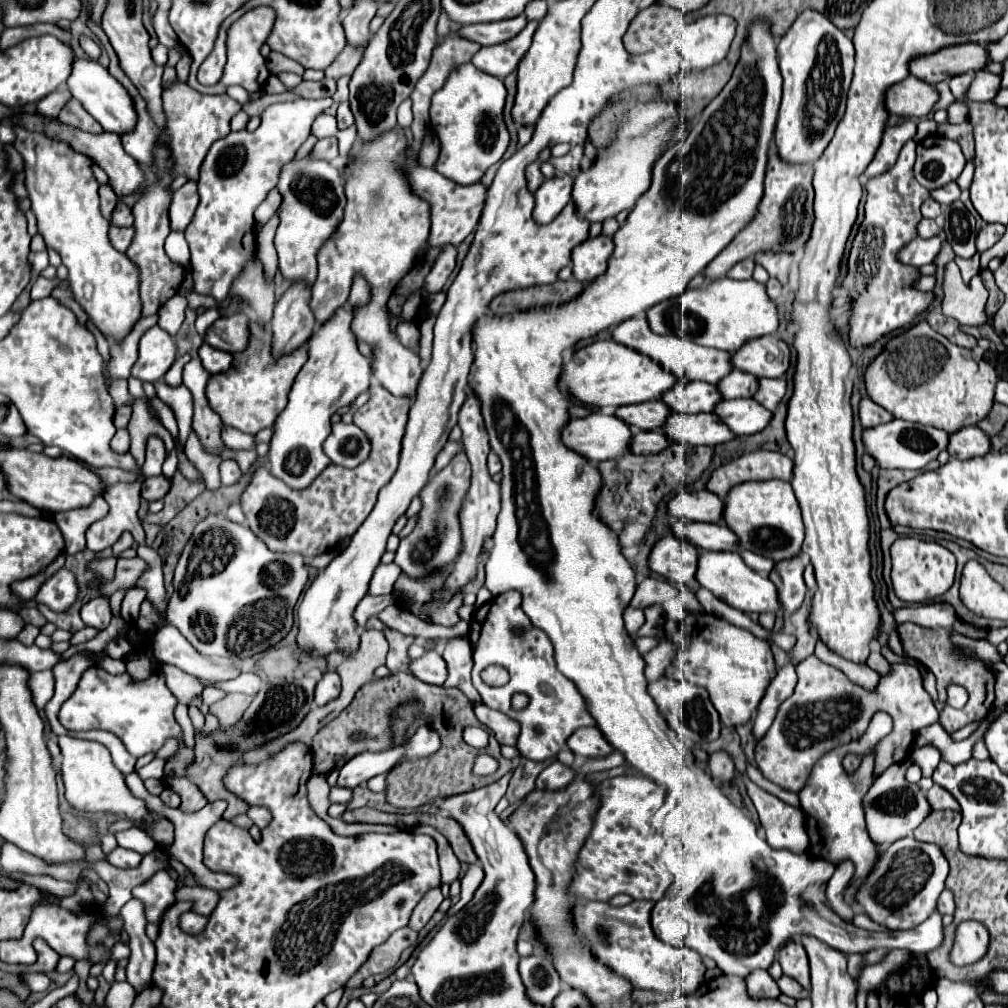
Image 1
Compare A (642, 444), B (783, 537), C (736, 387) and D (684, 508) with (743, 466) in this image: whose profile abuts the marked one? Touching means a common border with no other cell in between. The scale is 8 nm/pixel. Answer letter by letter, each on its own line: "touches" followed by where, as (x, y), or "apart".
A: apart
B: touches (755, 480)
C: apart
D: touches (714, 493)

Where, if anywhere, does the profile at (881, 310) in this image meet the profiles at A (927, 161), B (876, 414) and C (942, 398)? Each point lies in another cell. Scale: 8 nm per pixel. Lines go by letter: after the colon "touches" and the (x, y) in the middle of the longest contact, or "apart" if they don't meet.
A: touches (921, 184)
B: apart
C: touches (908, 327)

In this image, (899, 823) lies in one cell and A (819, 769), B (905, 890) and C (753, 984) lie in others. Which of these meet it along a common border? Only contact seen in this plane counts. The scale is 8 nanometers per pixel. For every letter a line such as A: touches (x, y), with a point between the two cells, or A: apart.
A: touches (864, 819)
B: touches (896, 840)
C: apart

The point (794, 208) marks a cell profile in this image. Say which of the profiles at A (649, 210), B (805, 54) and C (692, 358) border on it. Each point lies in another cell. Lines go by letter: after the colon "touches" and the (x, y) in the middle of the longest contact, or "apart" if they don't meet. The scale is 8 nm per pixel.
A: touches (757, 205)
B: touches (786, 160)
C: apart

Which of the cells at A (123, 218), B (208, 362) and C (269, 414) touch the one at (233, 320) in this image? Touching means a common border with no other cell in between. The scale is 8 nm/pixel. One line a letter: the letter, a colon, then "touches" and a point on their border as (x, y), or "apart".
A: apart
B: touches (217, 348)
C: touches (247, 339)

